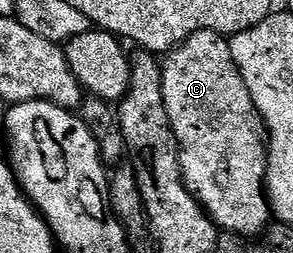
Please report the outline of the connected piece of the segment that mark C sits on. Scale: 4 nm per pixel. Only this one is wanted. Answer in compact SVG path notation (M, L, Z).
M200 31L182 43L164 60L161 76L163 101L177 138L181 156L181 176L194 199L205 208L222 232L234 237L257 237L271 220L267 194L269 148L265 123L247 89L247 81L231 57L229 39L218 31Z

